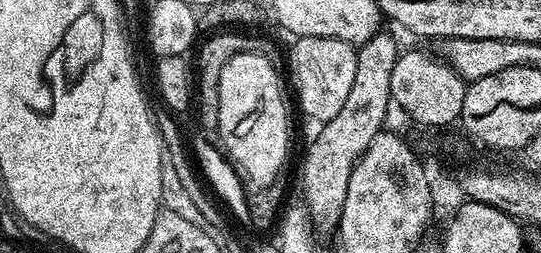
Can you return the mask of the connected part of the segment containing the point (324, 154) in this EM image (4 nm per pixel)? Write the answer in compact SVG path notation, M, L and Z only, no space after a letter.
M379 32L368 40L368 44L357 47L356 76L352 79L348 100L344 100L344 108L340 108L337 116L321 123L319 130L322 131L306 150L306 163L302 166L302 200L315 231L337 231L344 212L344 196L348 196L348 180L352 180L352 168L368 144L383 133L386 113L392 110L392 68L398 59L400 47L397 40L386 33Z

